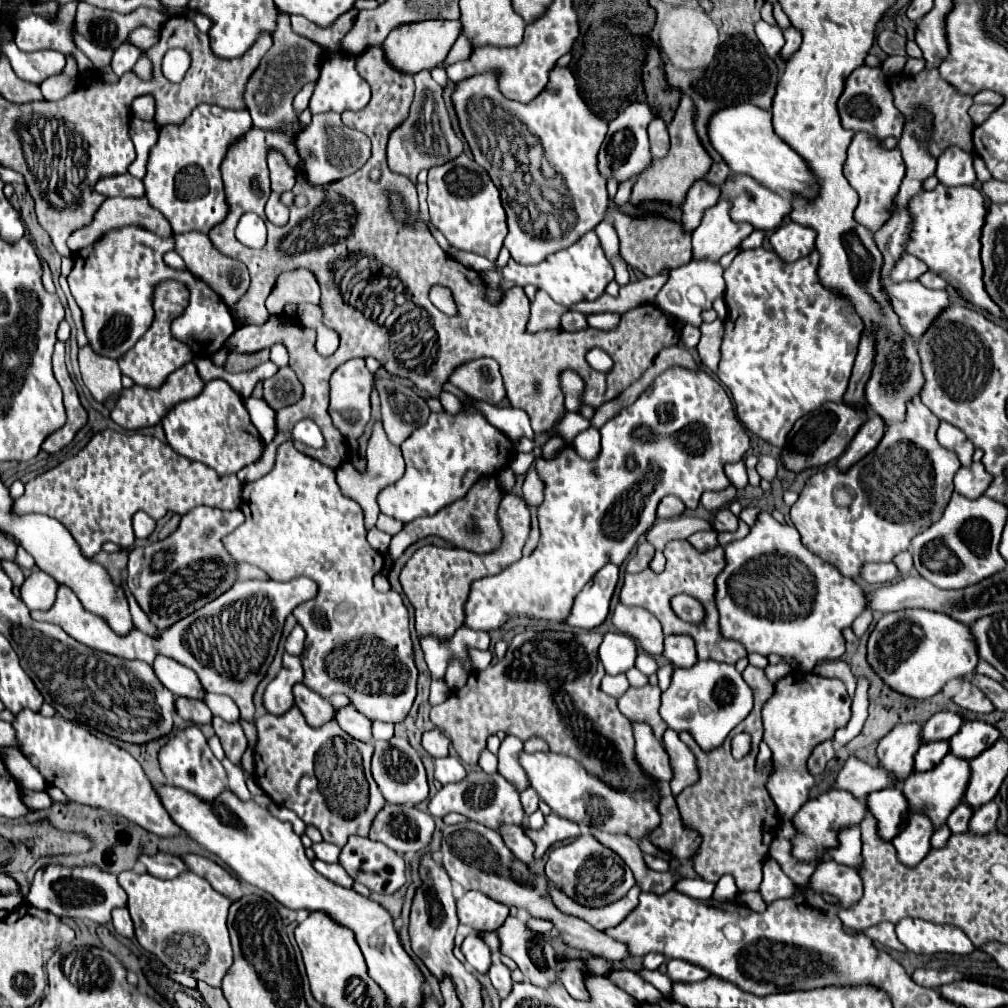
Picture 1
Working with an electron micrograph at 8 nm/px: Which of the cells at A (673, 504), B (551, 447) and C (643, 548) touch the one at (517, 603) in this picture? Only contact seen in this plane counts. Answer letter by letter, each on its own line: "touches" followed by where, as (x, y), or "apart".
A: touches (676, 497)
B: touches (551, 457)
C: touches (635, 546)

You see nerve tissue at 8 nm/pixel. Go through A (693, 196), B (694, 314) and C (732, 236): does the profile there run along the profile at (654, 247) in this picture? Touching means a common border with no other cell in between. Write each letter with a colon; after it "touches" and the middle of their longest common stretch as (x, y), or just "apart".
A: touches (683, 229)
B: touches (680, 265)
C: touches (691, 245)

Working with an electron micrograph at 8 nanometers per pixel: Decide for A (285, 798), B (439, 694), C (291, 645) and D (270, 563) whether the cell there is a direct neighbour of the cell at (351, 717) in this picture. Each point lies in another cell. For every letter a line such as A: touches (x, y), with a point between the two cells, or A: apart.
A: touches (351, 735)
B: apart
C: apart
D: touches (360, 712)

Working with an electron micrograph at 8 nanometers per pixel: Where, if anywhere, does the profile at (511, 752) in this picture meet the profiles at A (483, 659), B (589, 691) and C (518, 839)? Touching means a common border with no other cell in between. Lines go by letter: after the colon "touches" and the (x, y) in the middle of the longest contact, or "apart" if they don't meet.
A: apart
B: touches (516, 737)
C: apart

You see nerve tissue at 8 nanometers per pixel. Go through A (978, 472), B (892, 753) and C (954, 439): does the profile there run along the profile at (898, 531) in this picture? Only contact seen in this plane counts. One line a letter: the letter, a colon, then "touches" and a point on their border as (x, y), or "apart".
A: touches (953, 478)
B: apart
C: touches (947, 447)

